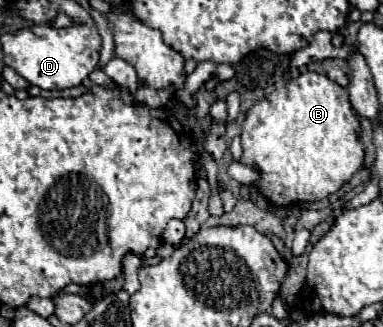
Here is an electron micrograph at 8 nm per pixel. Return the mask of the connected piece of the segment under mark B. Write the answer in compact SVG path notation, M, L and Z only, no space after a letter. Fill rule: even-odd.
M305 72L253 104L245 116L241 138L243 154L239 162L259 172L255 186L275 206L323 200L325 196L337 192L345 182L349 182L349 178L363 166L365 158L365 150L359 140L359 120L349 104L345 88L341 88L337 82L331 82L325 74L317 72Z

